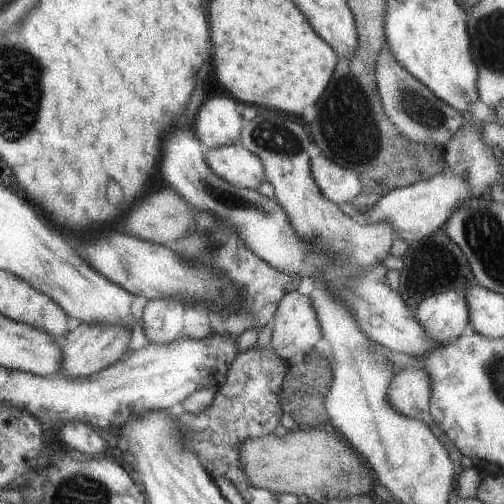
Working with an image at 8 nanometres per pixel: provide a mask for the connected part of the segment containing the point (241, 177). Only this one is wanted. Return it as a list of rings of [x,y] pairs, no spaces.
[[[232,143],[215,149],[206,149],[209,167],[227,183],[243,189],[257,190],[257,186],[265,180],[262,161],[246,147]]]

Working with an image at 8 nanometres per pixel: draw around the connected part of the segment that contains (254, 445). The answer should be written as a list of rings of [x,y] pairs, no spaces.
[[[300,428],[288,431],[285,436],[278,437],[274,433],[263,437],[247,438],[240,444],[241,467],[249,478],[251,485],[269,490],[271,493],[292,493],[296,496],[307,496],[309,500],[347,499],[372,492],[373,474],[364,460],[358,456],[354,448],[346,441],[322,428]]]

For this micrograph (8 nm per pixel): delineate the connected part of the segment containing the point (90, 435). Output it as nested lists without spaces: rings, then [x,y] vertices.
[[[67,421],[60,428],[60,438],[71,447],[72,453],[83,458],[102,456],[106,448],[94,427],[80,421]]]

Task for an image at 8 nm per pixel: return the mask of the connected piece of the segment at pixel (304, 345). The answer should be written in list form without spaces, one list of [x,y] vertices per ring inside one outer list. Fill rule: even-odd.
[[[297,290],[290,291],[281,298],[270,325],[274,353],[286,364],[302,360],[302,356],[306,356],[318,341],[323,340],[316,309],[311,298],[308,295],[298,293]]]

